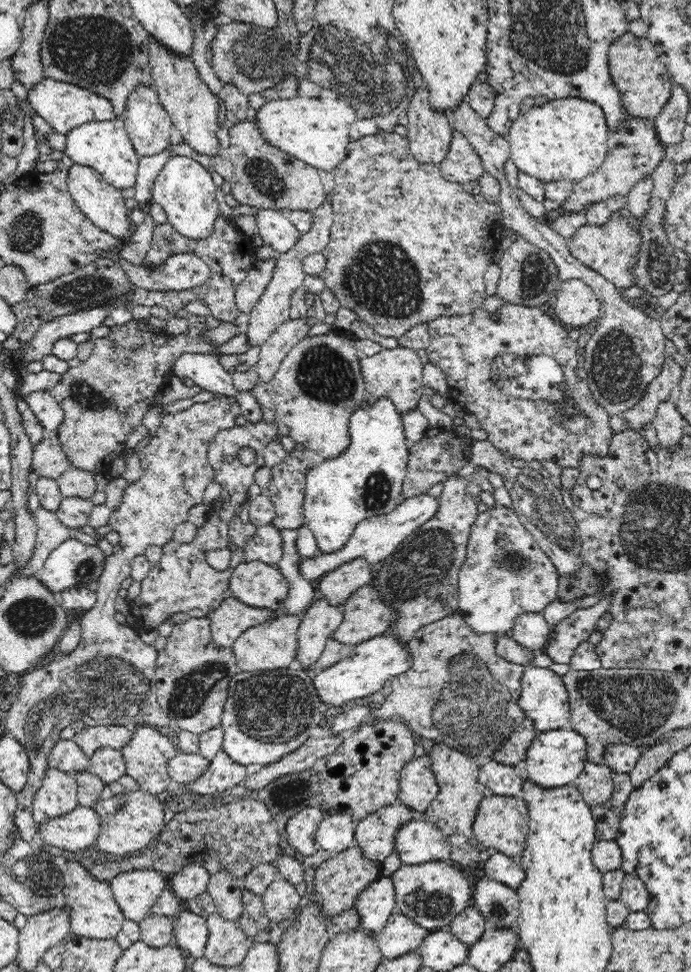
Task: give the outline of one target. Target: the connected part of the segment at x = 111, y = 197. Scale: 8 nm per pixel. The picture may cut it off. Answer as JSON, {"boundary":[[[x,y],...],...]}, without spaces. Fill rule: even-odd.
{"boundary":[[[74,164],[70,168],[68,180],[68,189],[76,207],[99,230],[110,233],[110,235],[118,238],[118,240],[123,241],[134,232],[131,228],[131,222],[128,220],[130,210],[125,206],[125,198],[122,197],[121,190],[113,189],[96,170],[92,170],[88,166]]]}

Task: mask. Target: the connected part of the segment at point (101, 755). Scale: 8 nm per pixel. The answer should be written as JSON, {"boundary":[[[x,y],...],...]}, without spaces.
{"boundary":[[[110,747],[98,749],[92,756],[92,768],[89,773],[100,777],[105,785],[128,775],[126,760],[119,750]]]}

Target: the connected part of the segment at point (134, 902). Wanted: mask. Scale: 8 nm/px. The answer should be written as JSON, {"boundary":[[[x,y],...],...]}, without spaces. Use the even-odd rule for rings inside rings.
{"boundary":[[[140,869],[117,874],[108,883],[113,891],[116,902],[122,908],[122,913],[127,920],[141,922],[151,914],[152,906],[161,897],[162,891],[169,888],[168,875],[154,869]]]}

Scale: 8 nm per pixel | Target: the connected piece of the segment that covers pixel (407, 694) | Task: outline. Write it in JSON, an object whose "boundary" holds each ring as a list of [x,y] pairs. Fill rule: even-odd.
{"boundary":[[[460,615],[442,618],[424,626],[407,644],[414,655],[414,666],[392,679],[392,694],[378,709],[372,709],[369,718],[392,718],[406,723],[414,734],[448,745],[479,760],[490,761],[503,742],[526,718],[518,705],[521,696],[521,678],[526,666],[508,662],[498,655],[496,646],[500,635],[475,634]]]}

